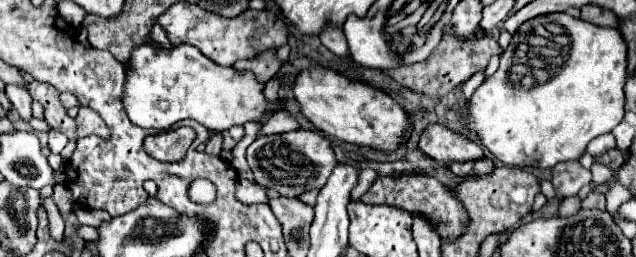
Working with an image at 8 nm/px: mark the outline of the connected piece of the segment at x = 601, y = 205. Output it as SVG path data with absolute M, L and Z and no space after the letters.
M590 191L588 197L582 201L582 207L584 209L606 209L606 197L602 193L596 193L596 191Z

